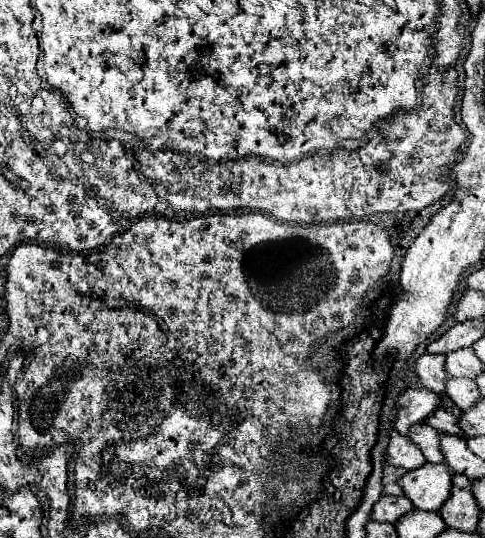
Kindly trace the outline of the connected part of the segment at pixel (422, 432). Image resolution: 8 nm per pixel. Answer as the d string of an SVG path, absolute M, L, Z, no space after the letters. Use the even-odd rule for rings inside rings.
M413 424L409 430L409 438L413 444L419 446L419 450L423 452L427 462L431 462L431 464L443 462L443 454L439 450L439 432L435 432L431 426Z

